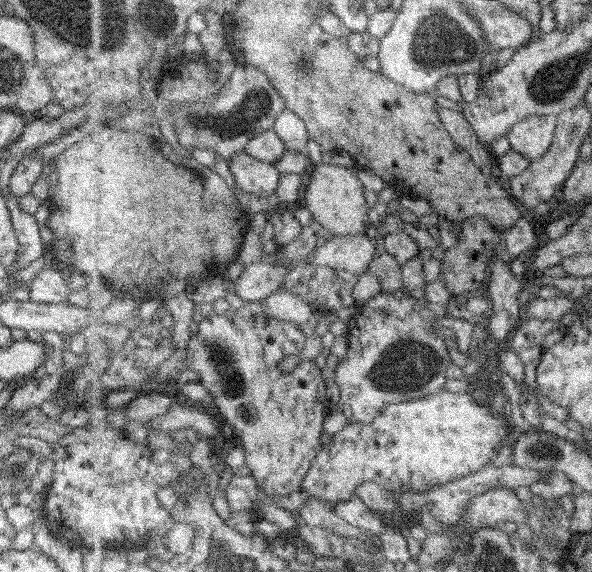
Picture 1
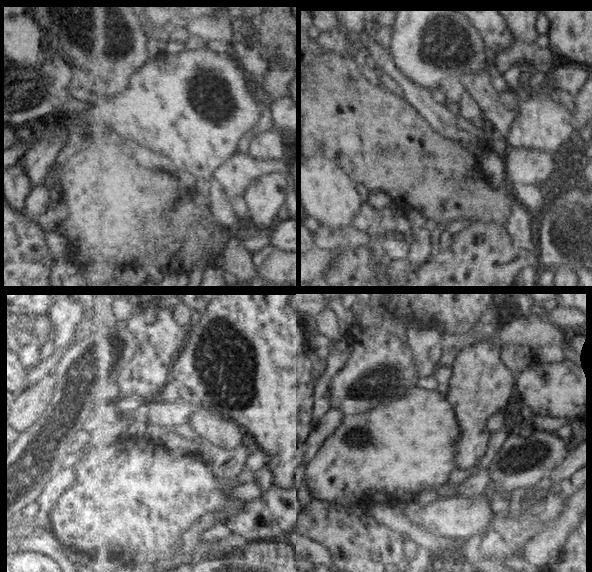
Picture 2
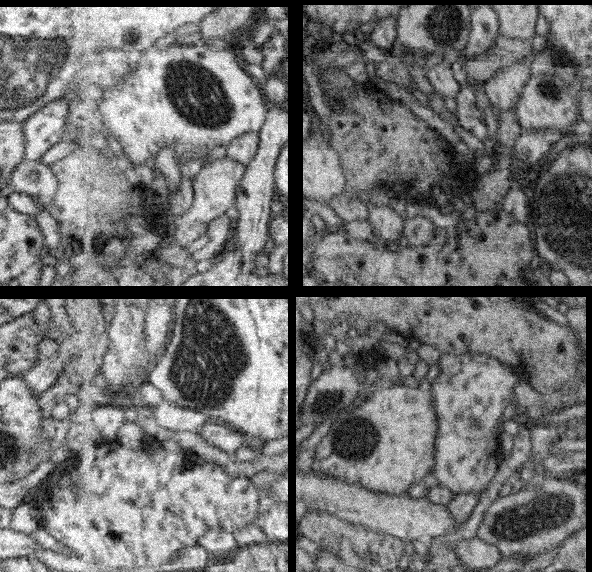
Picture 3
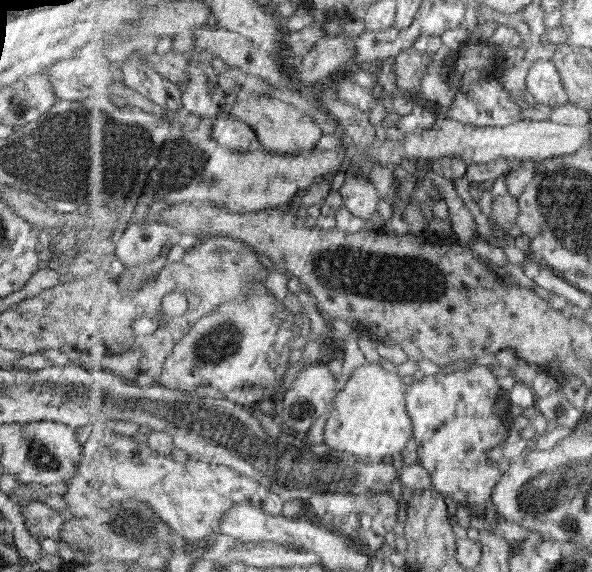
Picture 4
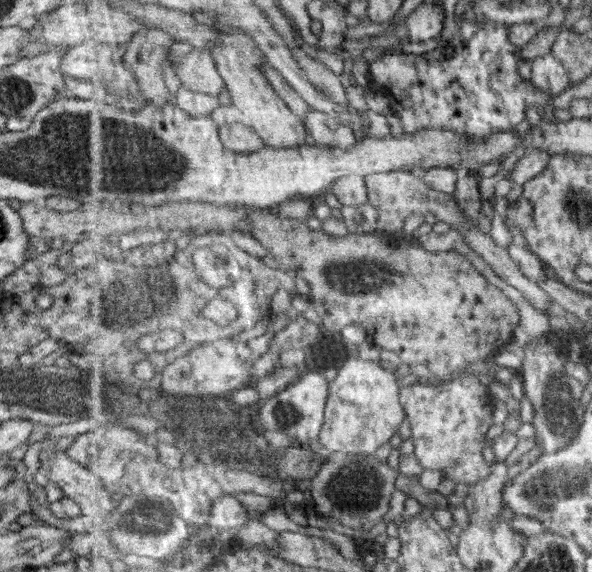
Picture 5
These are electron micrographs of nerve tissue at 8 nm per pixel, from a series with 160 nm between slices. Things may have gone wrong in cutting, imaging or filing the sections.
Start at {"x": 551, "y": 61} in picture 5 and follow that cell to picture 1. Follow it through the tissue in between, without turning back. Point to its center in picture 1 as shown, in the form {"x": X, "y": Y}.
{"x": 533, "y": 137}

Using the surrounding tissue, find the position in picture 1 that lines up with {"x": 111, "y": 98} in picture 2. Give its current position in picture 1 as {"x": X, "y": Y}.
{"x": 108, "y": 92}

